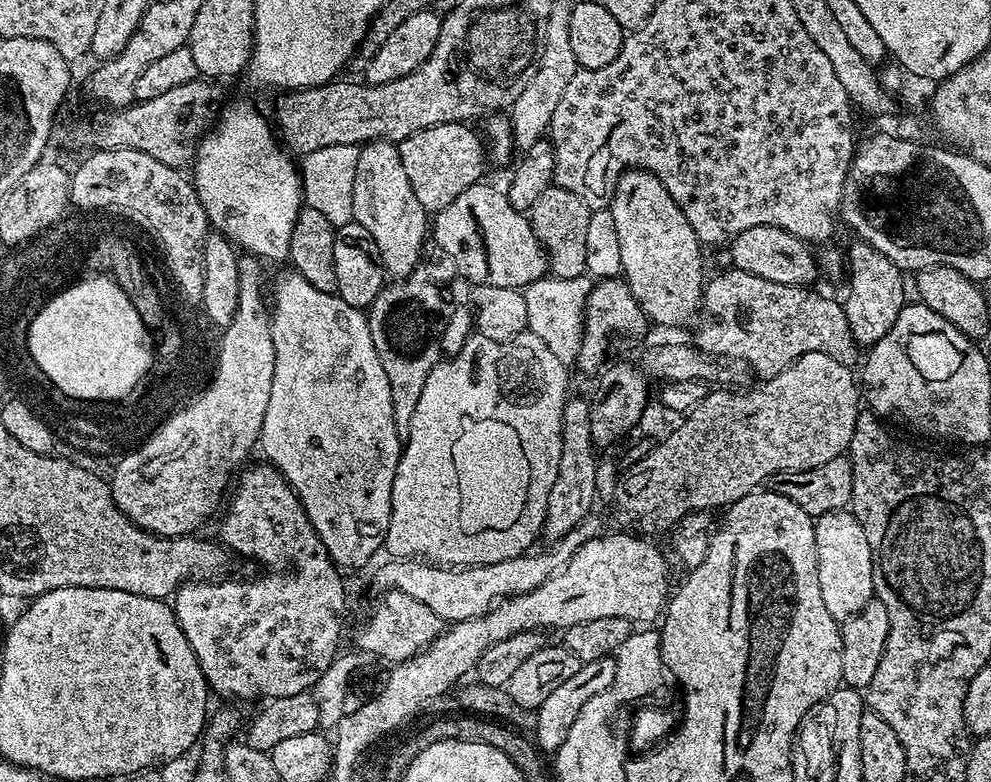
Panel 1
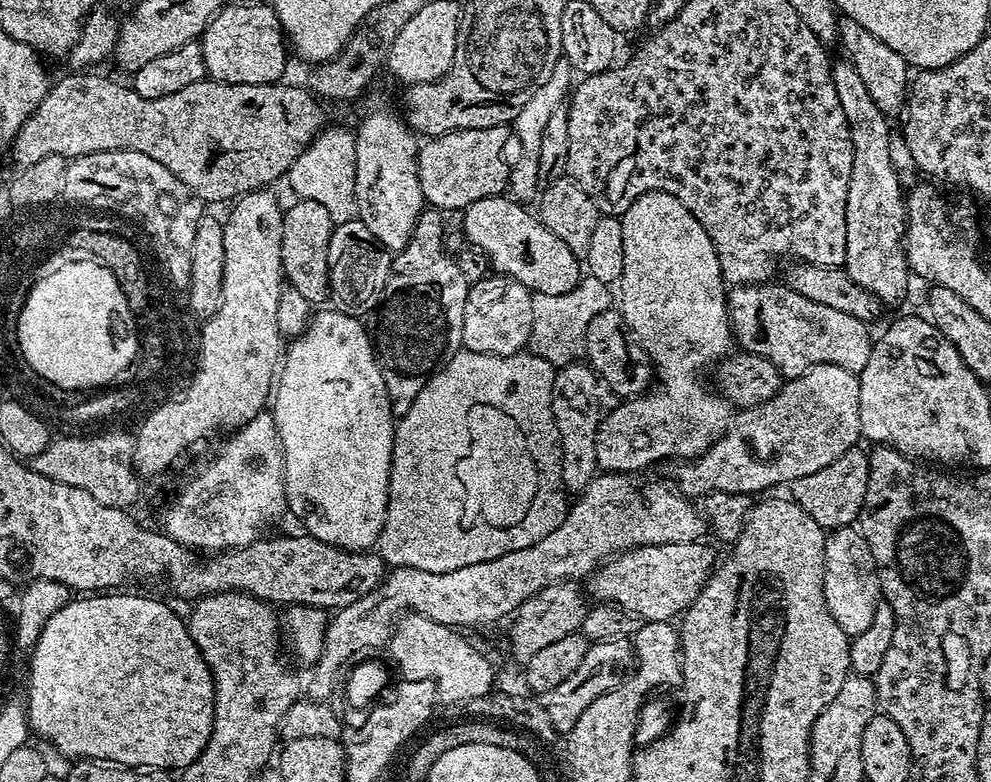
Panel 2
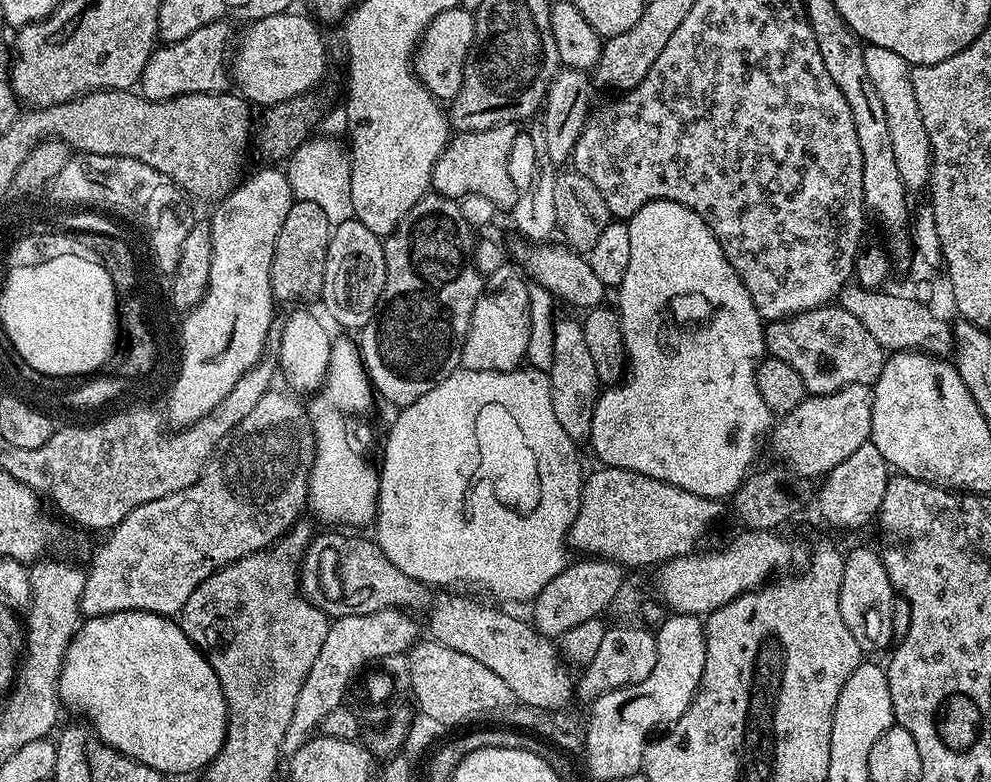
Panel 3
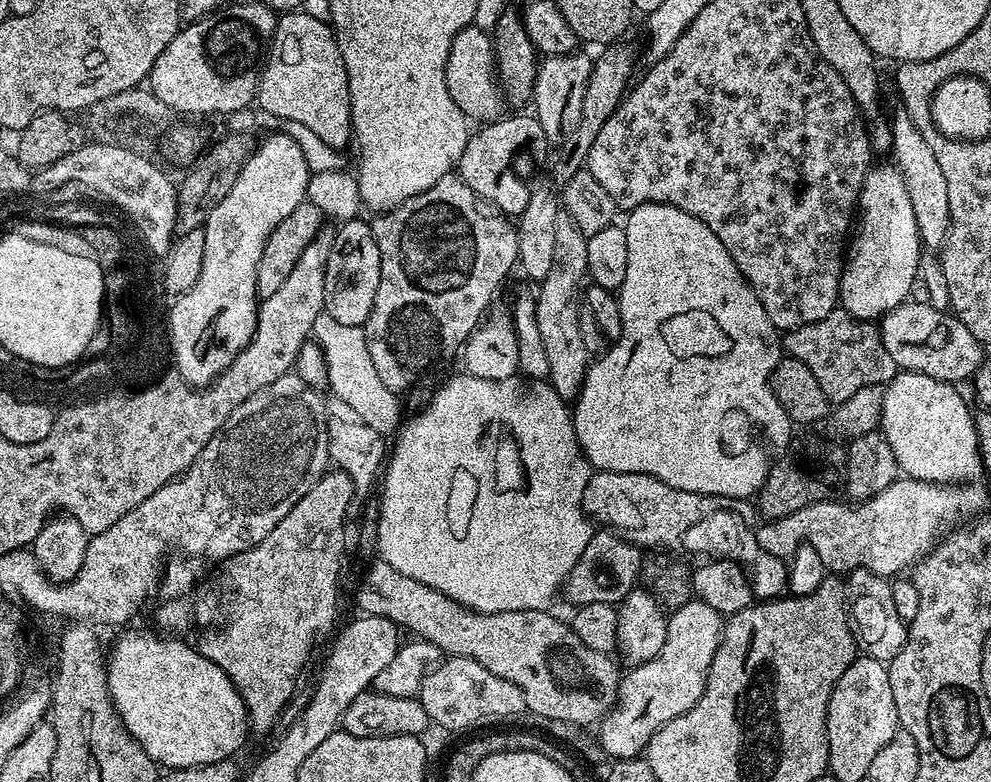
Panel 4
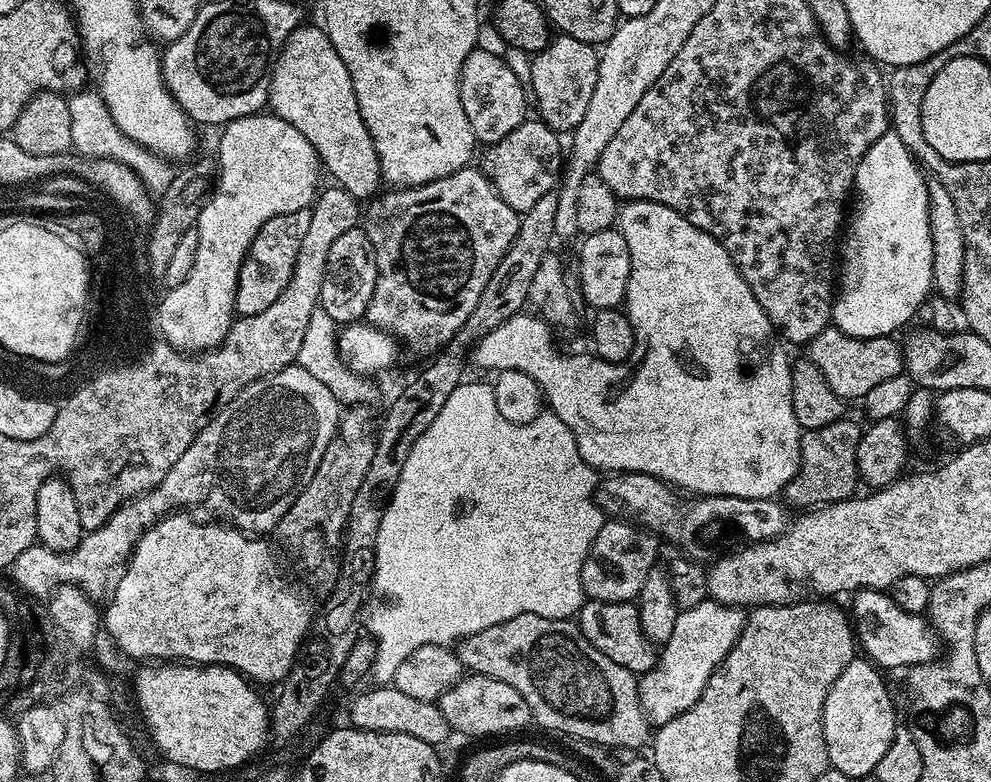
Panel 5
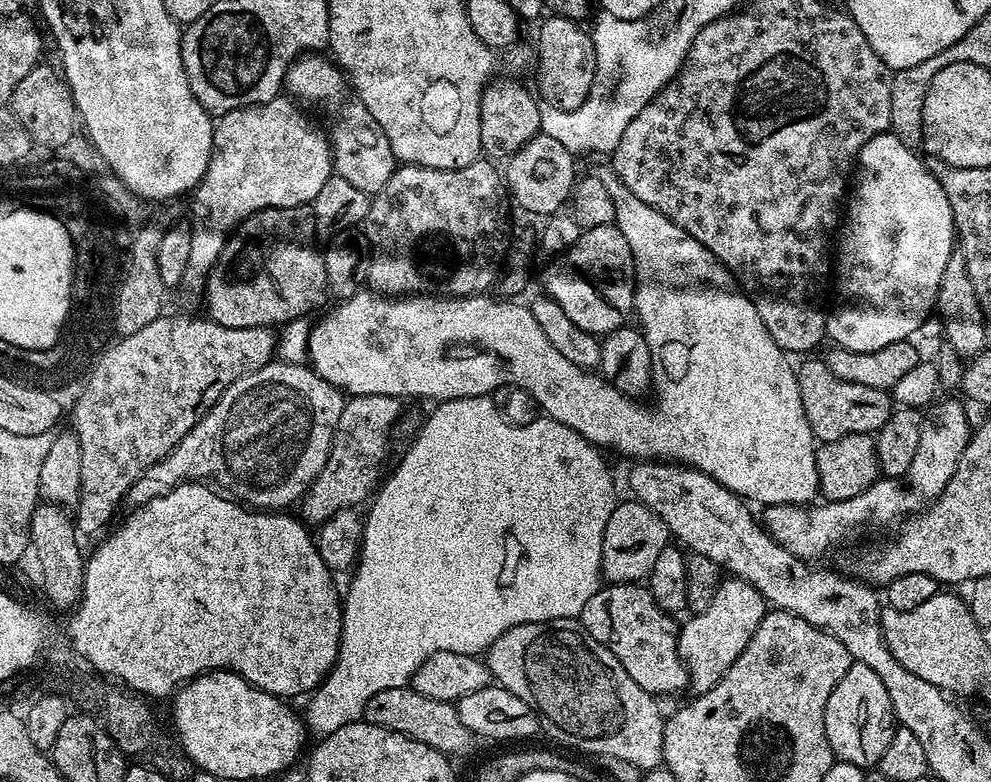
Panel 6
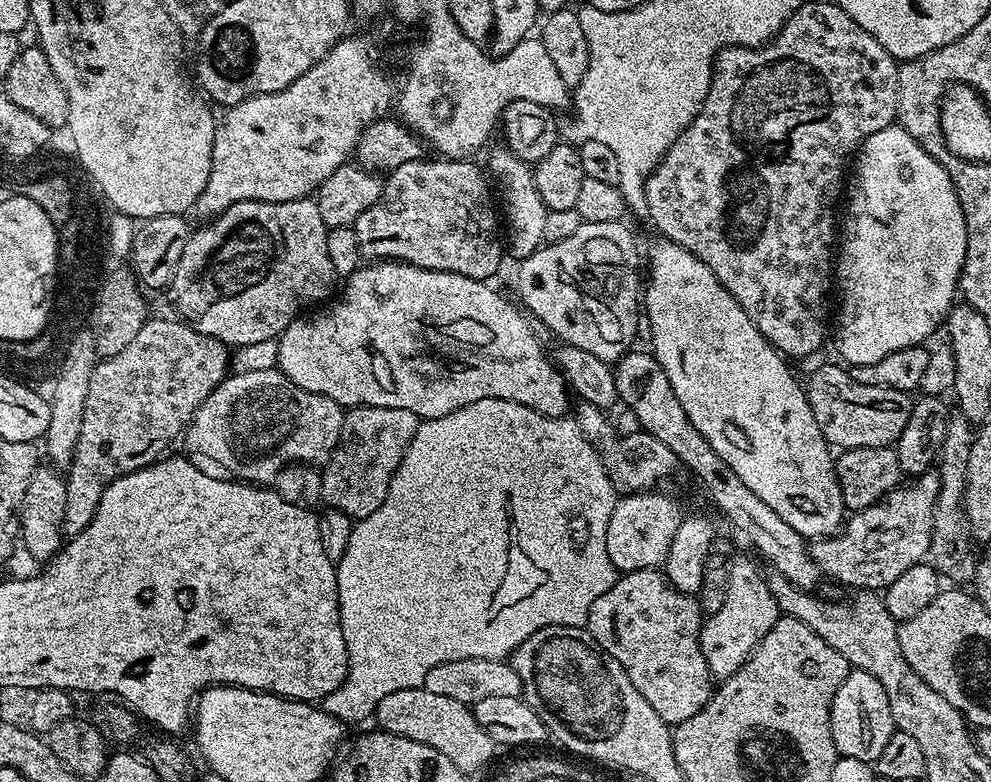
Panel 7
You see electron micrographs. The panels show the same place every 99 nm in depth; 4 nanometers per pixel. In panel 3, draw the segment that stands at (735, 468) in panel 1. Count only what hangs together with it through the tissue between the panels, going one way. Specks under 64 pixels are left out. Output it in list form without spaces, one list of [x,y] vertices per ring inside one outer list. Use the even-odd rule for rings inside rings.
[[[850,384],[825,396],[805,395],[794,410],[783,413],[770,432],[772,452],[777,461],[791,467],[797,476],[823,478],[838,462],[846,462],[858,446],[869,443],[872,431],[872,389],[866,384]]]

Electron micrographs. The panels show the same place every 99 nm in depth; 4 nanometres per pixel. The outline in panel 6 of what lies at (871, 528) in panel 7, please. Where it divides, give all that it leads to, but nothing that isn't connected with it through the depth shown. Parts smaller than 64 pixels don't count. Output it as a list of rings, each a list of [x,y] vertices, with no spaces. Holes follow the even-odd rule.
[[[942,400],[933,403],[924,412],[918,451],[906,474],[878,478],[866,490],[862,490],[862,494],[854,494],[854,498],[845,500],[830,500],[815,506],[769,504],[763,509],[764,531],[774,538],[774,542],[778,542],[778,546],[790,550],[790,554],[799,560],[816,562],[812,560],[826,555],[831,548],[850,543],[863,528],[891,529],[905,518],[923,512],[940,497],[942,490],[946,490],[950,478],[954,478],[954,470],[958,470],[958,458],[968,444],[970,435],[968,416],[963,406],[956,400]]]

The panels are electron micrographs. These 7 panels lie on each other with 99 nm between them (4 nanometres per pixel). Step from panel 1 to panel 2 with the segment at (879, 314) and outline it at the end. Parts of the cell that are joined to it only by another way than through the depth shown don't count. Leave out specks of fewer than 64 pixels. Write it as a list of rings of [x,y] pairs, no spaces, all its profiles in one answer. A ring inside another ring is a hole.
[[[837,59],[832,66],[834,91],[838,93],[838,102],[842,106],[842,114],[846,114],[848,128],[852,132],[852,153],[854,162],[850,166],[850,190],[846,190],[846,258],[842,265],[844,271],[862,286],[880,299],[881,305],[901,304],[906,301],[906,278],[908,277],[908,254],[904,250],[906,229],[908,226],[908,205],[906,188],[900,183],[895,173],[894,164],[890,162],[890,120],[878,110],[874,98],[870,98],[870,90],[862,83],[858,70],[848,59]]]

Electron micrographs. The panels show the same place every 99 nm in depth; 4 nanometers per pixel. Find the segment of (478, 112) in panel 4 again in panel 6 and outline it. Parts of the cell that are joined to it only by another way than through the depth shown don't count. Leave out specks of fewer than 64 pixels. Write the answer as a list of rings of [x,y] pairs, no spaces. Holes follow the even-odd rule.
[[[500,79],[485,84],[480,99],[480,151],[493,162],[508,161],[526,142],[533,140],[540,132],[542,115],[541,105],[531,91],[528,93],[516,80]]]

